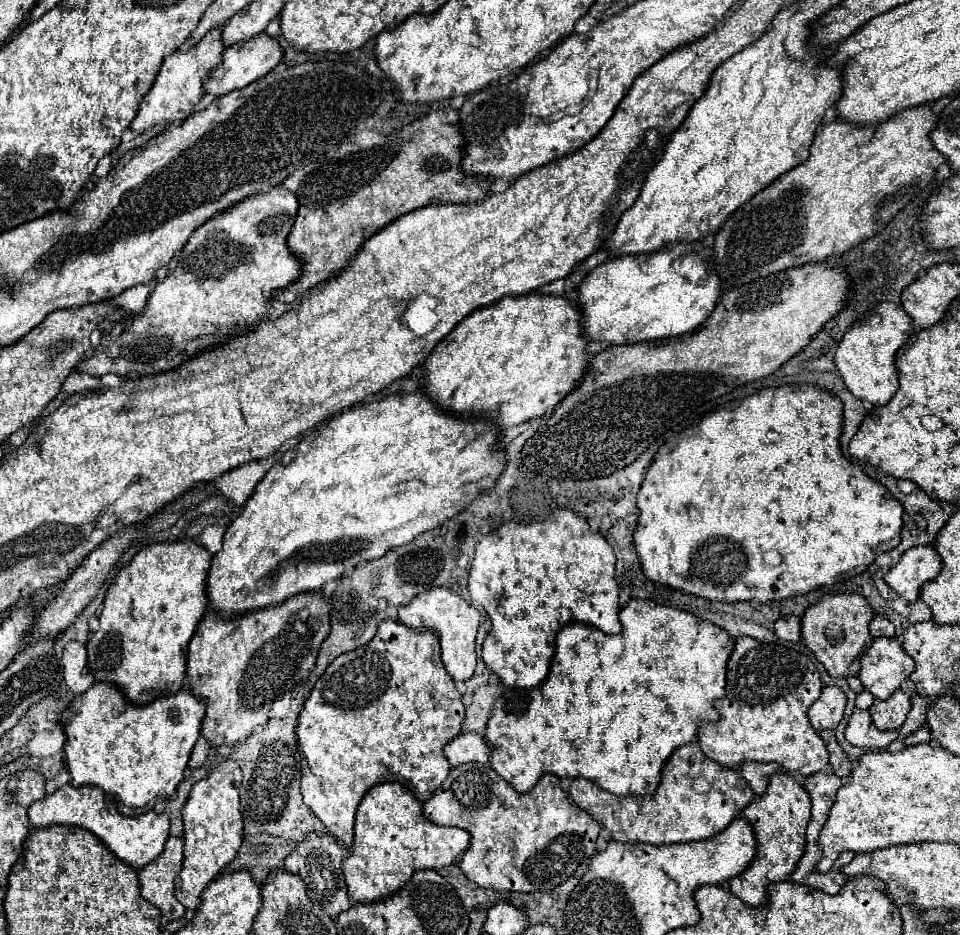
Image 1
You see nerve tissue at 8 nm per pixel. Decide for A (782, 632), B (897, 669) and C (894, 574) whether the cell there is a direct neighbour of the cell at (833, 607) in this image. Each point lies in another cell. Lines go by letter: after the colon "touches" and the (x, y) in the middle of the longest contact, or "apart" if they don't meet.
A: touches (800, 628)
B: touches (861, 657)
C: apart

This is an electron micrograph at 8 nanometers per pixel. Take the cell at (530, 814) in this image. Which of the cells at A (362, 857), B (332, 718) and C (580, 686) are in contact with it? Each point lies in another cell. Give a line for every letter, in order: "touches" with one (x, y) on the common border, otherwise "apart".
A: touches (448, 826)
B: touches (438, 786)
C: touches (513, 787)

